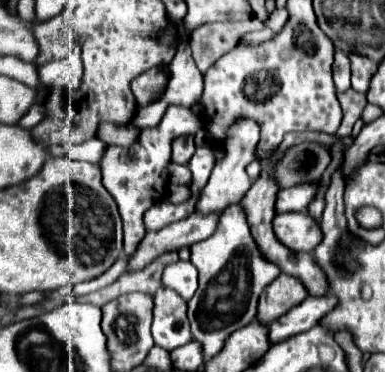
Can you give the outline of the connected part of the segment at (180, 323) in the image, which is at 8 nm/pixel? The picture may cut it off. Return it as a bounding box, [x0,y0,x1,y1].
[151,288,191,352]

